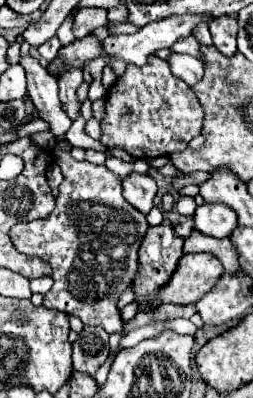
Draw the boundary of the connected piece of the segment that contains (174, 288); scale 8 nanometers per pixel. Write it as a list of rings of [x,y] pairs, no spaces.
[[[183,254],[171,280],[157,292],[161,304],[193,304],[215,284],[223,266],[213,254]]]

